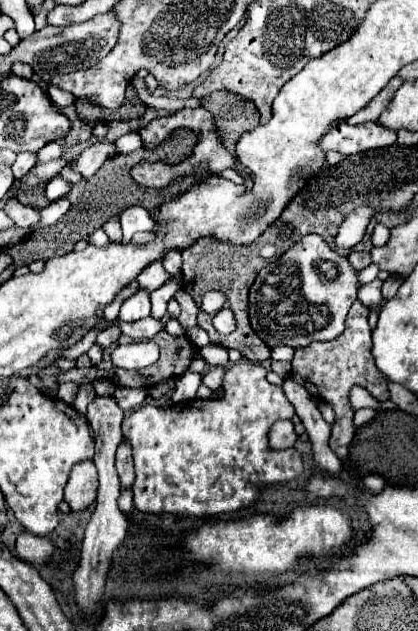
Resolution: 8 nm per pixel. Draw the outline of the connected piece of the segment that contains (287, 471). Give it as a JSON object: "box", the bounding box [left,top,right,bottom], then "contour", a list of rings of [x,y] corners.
{"box":[121,362,303,516],"contour":[[[253,362],[233,364],[233,366],[227,368],[225,374],[227,374],[227,390],[223,392],[221,398],[211,398],[211,400],[193,398],[193,400],[187,400],[187,402],[181,402],[181,404],[173,404],[169,408],[157,408],[157,406],[145,404],[145,406],[133,410],[133,414],[123,420],[123,424],[121,424],[123,438],[133,448],[133,462],[135,462],[135,474],[137,474],[135,484],[133,484],[133,498],[135,498],[135,508],[139,512],[145,512],[145,514],[181,514],[181,516],[215,516],[215,514],[223,514],[223,512],[235,512],[239,508],[247,508],[247,506],[255,504],[265,486],[287,484],[287,482],[295,480],[297,476],[301,476],[303,462],[301,462],[301,454],[295,448],[273,450],[267,444],[267,432],[273,426],[273,422],[291,420],[295,416],[295,408],[287,400],[283,388],[267,382],[267,370],[261,364],[253,364]]]}

